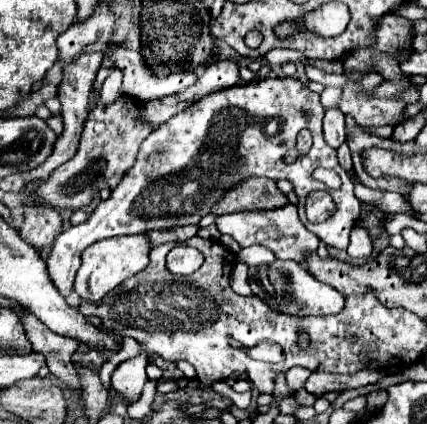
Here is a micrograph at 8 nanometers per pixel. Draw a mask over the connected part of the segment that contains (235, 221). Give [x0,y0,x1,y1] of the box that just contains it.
[215,204,319,262]

